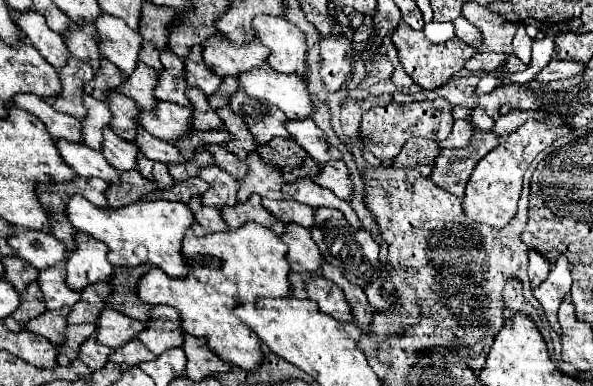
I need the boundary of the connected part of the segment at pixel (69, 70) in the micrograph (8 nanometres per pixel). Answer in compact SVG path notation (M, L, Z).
M70 56L58 76L62 78L62 94L60 98L52 100L52 108L66 112L78 120L84 118L86 110L82 106L82 86L94 76L94 70L86 62Z

